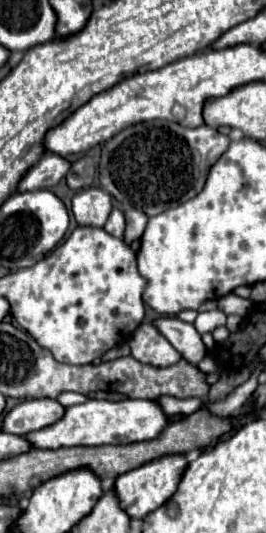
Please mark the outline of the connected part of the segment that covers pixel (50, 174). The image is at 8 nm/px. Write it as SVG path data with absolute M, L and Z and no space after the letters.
M44 154L36 166L28 170L28 174L18 184L18 192L22 190L42 190L56 186L70 170L70 162L58 154Z

